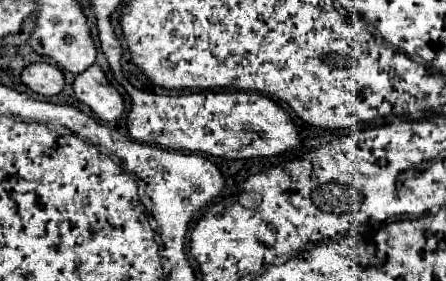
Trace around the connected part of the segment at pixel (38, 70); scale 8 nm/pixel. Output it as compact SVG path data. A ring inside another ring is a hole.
M37 61L37 63L31 63L29 67L25 67L21 79L29 89L33 89L35 93L45 95L45 97L57 95L65 87L63 71L57 65L43 63L43 61Z

